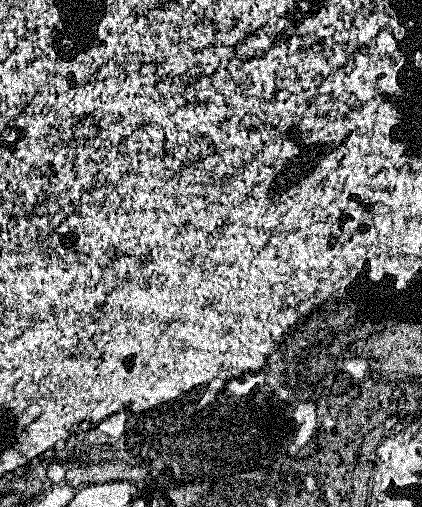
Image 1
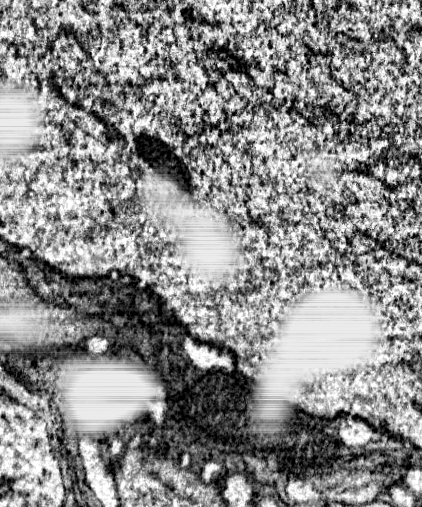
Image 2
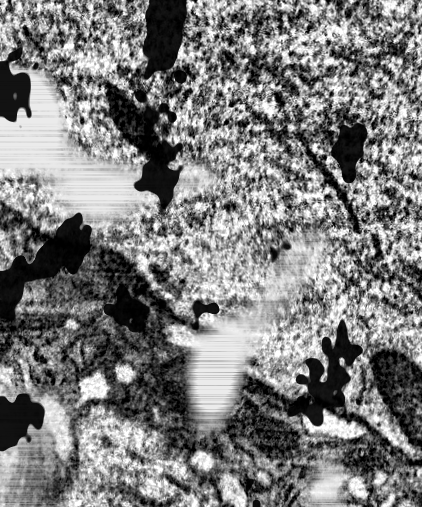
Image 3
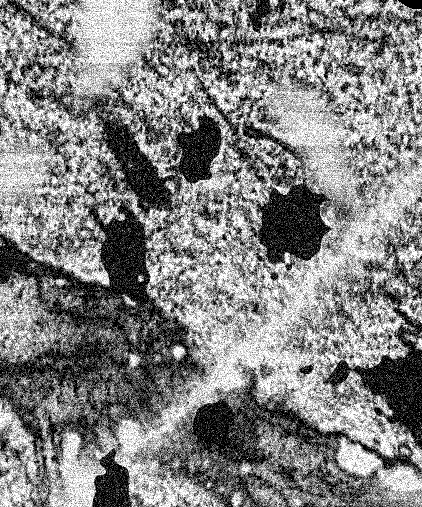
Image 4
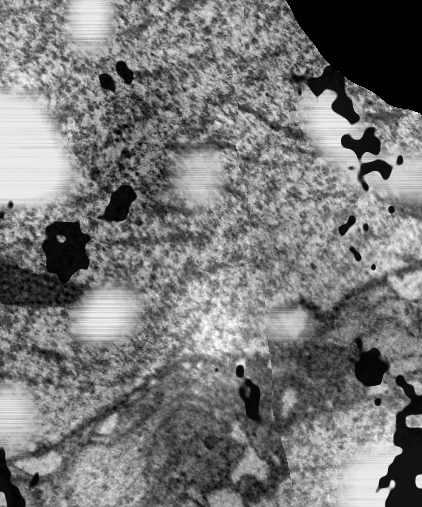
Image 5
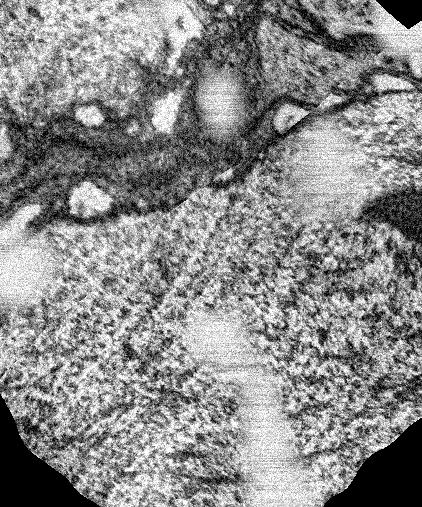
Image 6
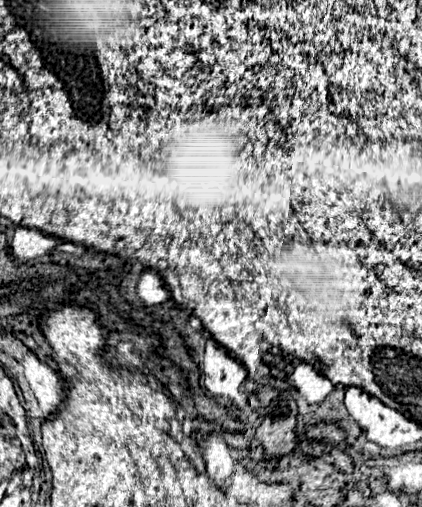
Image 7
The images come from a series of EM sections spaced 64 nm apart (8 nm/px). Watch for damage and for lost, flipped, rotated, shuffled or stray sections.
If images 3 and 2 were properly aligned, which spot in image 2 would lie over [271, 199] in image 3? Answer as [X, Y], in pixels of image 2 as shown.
[300, 221]

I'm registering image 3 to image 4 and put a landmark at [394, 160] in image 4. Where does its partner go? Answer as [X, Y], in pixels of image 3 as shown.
[384, 92]

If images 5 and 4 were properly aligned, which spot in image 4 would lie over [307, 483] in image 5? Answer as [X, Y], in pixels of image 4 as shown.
[136, 501]

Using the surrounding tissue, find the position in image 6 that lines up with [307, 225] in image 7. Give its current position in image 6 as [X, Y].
[167, 315]

